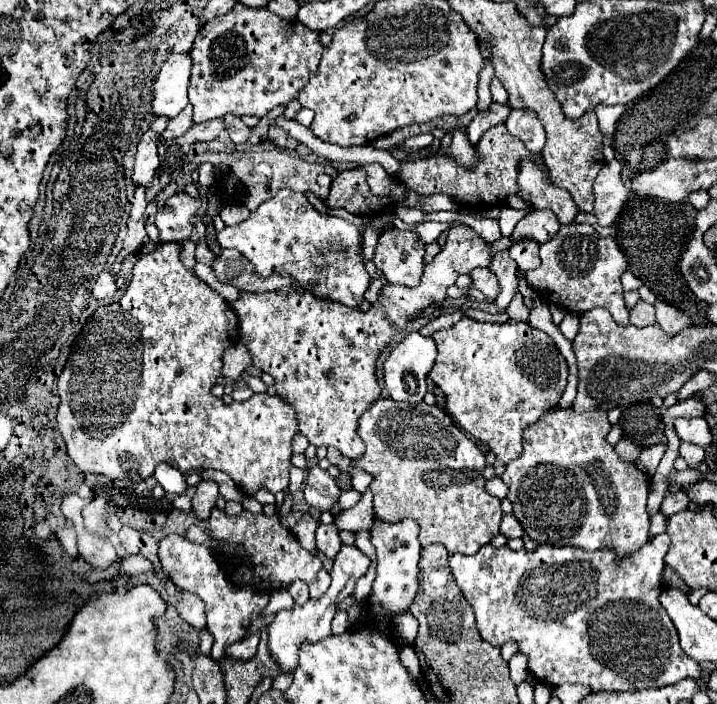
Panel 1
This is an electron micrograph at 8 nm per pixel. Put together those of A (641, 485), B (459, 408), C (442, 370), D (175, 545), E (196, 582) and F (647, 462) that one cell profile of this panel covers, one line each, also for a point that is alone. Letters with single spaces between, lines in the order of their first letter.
A
B C
D E
F

